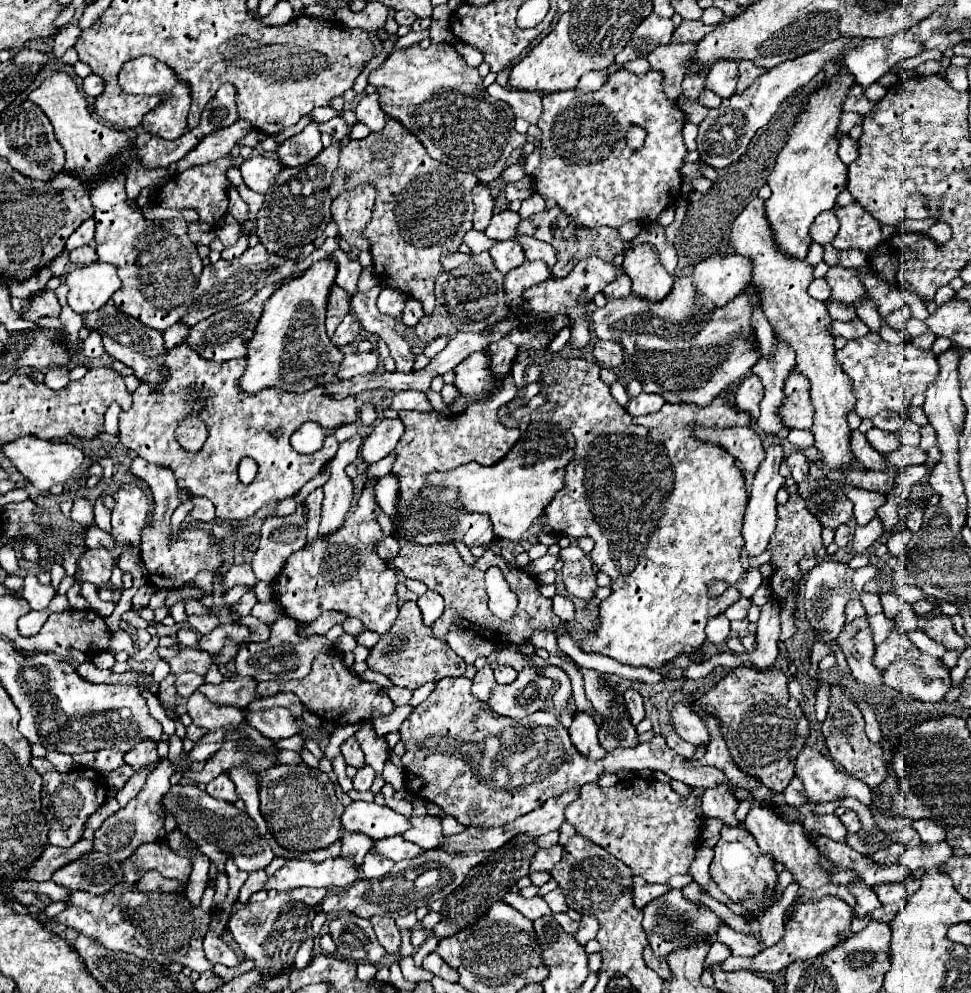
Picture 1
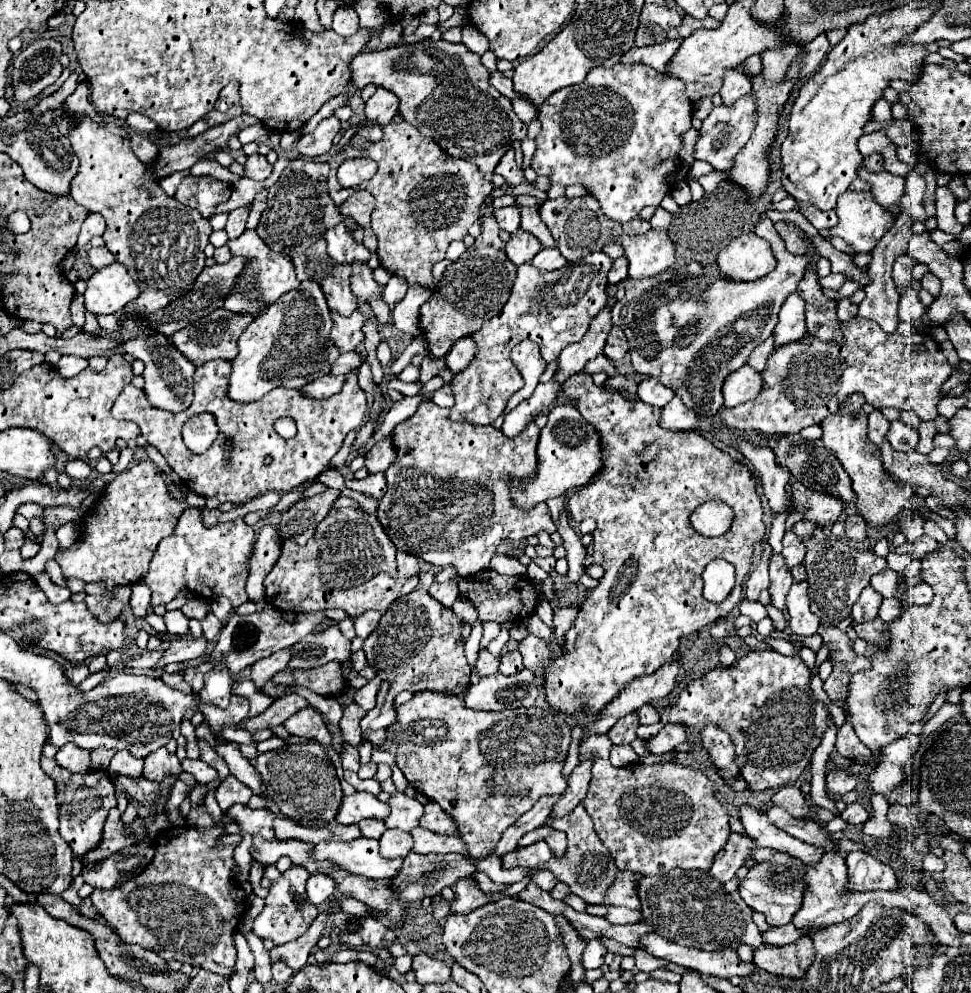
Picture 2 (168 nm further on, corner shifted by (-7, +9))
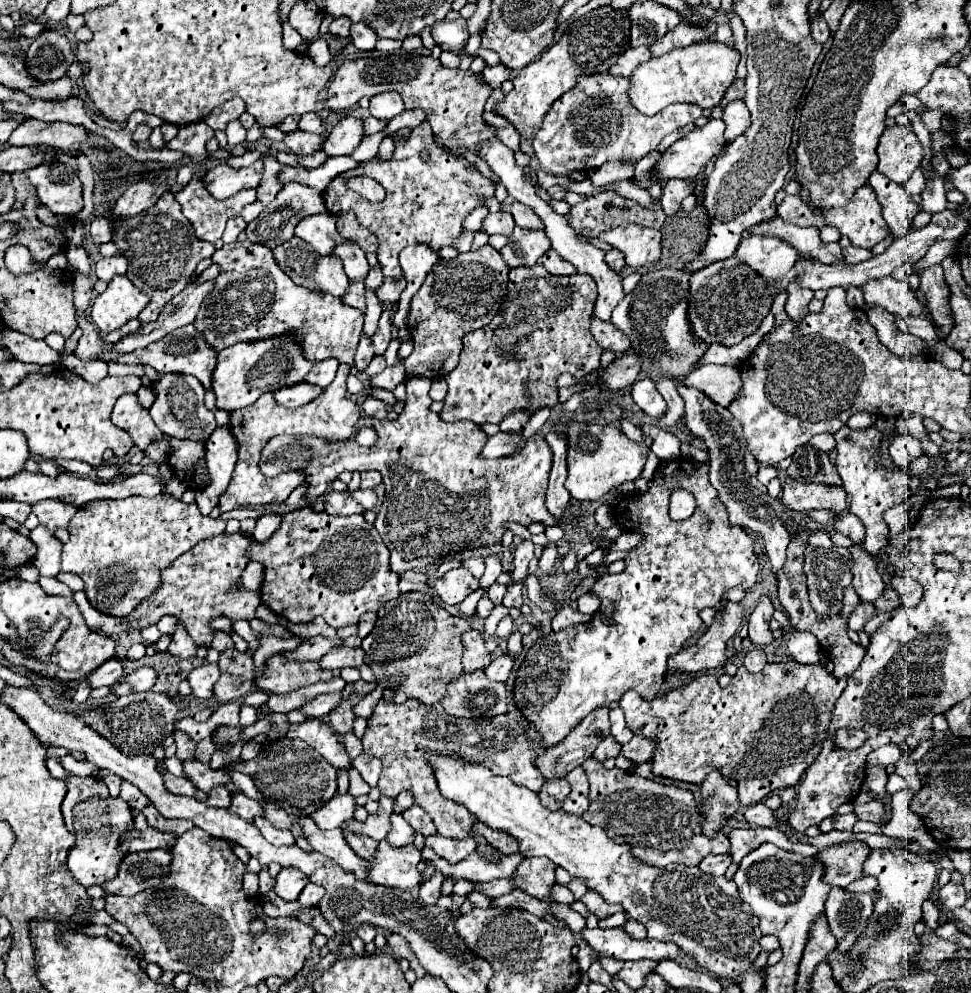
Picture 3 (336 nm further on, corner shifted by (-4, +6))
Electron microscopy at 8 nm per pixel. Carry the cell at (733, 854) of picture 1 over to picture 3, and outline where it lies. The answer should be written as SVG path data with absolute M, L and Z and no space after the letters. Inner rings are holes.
M728 852L716 854L716 856L712 854L700 862L700 870L706 874L712 874L712 876L724 876L724 872L730 864L732 864L732 856Z

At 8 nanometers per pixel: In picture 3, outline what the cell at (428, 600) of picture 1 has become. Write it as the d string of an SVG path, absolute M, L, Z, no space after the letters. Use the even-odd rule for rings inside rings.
M454 568L450 572L446 572L442 578L436 580L434 590L440 596L440 600L444 604L458 604L462 602L470 592L474 592L480 586L480 580L474 578L468 570L464 568Z

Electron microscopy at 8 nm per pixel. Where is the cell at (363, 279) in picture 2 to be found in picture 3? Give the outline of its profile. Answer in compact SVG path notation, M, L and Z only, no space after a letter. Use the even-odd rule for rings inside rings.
M344 244L344 246L334 248L334 254L344 262L344 272L350 278L350 282L358 282L368 276L370 266L368 266L366 254L364 254L364 250L360 250L360 246Z

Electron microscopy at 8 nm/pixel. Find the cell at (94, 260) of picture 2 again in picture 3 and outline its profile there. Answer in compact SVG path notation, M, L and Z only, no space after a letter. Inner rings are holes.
M110 256L110 258L102 258L94 264L94 274L98 280L108 282L112 276L124 274L126 268L128 268L128 262L124 256Z

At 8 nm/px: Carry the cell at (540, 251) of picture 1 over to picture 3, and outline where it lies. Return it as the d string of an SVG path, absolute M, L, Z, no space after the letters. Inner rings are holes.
M510 196L502 202L502 210L508 210L520 228L528 228L528 230L542 230L544 228L544 224L540 222L540 216L530 206L524 206L522 202L516 202Z

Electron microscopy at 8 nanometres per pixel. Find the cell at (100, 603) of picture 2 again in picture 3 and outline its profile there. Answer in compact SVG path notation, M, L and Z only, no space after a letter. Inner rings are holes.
M224 532L224 534L214 536L212 540L202 540L192 550L188 550L180 558L176 558L172 562L172 566L164 568L160 590L156 590L156 594L152 594L152 598L146 598L144 602L140 602L140 606L136 606L136 610L124 618L106 616L102 612L98 612L96 608L92 608L92 604L88 602L84 592L76 592L74 598L76 598L76 604L78 604L86 624L100 636L112 636L112 634L120 634L124 630L144 628L148 624L156 624L160 620L160 616L164 616L164 614L174 614L186 626L188 634L192 636L192 640L196 644L210 646L214 630L208 626L208 622L212 618L226 616L230 620L238 620L238 618L252 620L256 614L256 608L262 604L258 592L254 592L254 590L250 592L250 590L244 590L242 586L238 586L244 566L250 562L250 558L246 556L250 544L252 544L252 540L248 536L242 536L242 532L236 532L236 534Z

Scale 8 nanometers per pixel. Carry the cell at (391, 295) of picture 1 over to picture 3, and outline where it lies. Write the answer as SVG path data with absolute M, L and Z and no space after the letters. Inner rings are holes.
M386 278L384 284L378 288L376 296L380 302L388 302L388 304L396 304L396 298L400 298L404 290L404 278L396 280L396 278Z

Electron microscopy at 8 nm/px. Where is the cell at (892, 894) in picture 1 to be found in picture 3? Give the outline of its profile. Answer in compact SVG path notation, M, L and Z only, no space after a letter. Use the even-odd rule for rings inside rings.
M832 886L826 900L826 918L832 934L838 940L838 952L850 950L856 938L862 934L868 916L874 910L874 900L878 892L848 892L844 888Z

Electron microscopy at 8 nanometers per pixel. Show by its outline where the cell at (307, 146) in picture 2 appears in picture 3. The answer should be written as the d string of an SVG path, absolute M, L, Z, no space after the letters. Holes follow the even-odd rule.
M348 116L342 118L334 130L328 134L328 138L324 140L322 150L328 156L348 156L352 154L352 150L360 144L364 132L362 132L362 120Z

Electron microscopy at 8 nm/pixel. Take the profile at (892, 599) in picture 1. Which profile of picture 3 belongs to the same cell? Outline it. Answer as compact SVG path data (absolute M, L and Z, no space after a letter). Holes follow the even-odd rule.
M852 514L840 516L838 522L836 522L836 530L842 532L844 536L848 536L856 546L862 546L862 542L864 542L864 526L856 516L852 516Z

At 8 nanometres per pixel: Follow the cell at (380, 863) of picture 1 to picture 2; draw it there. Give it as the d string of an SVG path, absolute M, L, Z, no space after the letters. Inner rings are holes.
M387 829L379 839L379 843L381 843L381 855L385 855L387 859L407 857L413 851L411 833L405 833L399 829Z

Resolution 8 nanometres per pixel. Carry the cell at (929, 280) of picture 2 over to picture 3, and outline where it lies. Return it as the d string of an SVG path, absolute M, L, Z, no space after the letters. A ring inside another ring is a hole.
M932 266L928 270L924 270L924 274L920 276L920 288L918 288L924 296L926 296L926 306L930 310L930 316L942 334L950 334L954 328L954 318L952 318L952 308L948 302L950 290L948 284L944 282L942 276L942 268L940 266Z

